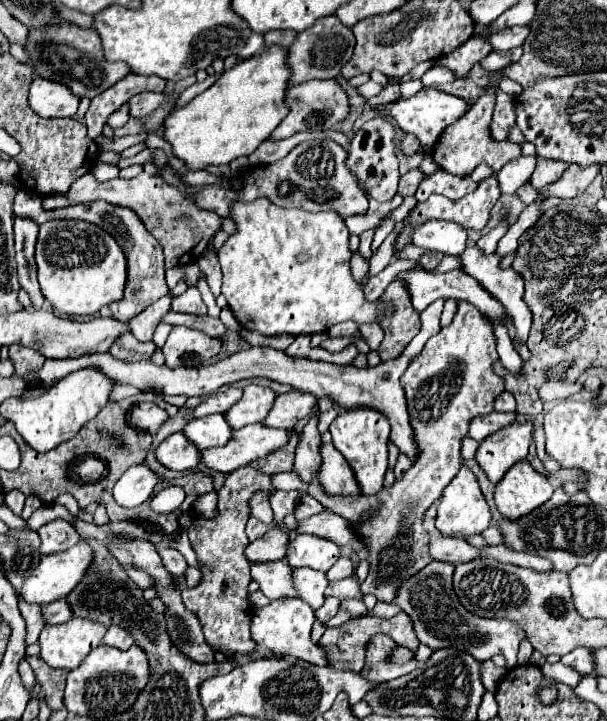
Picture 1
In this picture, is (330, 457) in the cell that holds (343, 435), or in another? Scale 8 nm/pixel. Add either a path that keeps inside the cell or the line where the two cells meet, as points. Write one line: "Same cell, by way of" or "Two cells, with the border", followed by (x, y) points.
Two cells, with the border (333, 442), (333, 445), (345, 457), (350, 470), (353, 470), (354, 478), (358, 483), (358, 490), (361, 490), (360, 495)

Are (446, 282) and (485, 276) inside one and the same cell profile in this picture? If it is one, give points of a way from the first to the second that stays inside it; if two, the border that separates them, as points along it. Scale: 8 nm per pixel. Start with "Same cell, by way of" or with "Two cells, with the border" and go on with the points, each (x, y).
Two cells, with the border (460, 268), (467, 275), (470, 275), (470, 278), (473, 278), (474, 282), (477, 282), (478, 286), (482, 287), (482, 290), (491, 295)

